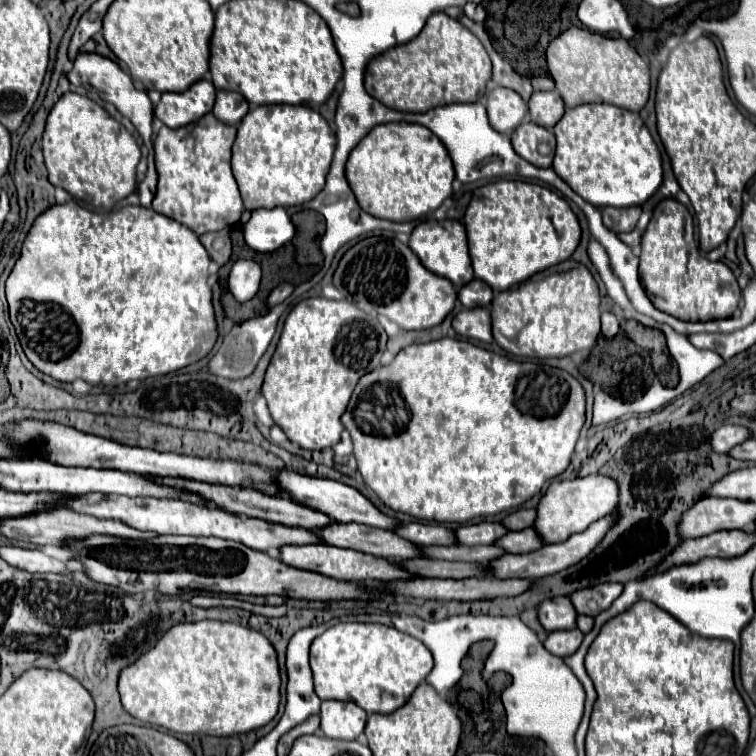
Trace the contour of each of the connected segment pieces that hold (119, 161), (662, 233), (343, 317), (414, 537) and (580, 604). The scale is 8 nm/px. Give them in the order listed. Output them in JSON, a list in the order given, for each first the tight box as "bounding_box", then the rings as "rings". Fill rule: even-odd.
[{"bounding_box":[42,93,140,211],"rings":[[[66,93],[52,107],[42,139],[42,151],[50,183],[54,187],[62,187],[74,199],[84,201],[92,207],[104,207],[106,211],[110,211],[118,201],[126,199],[130,193],[136,191],[136,165],[140,161],[140,147],[136,139],[126,131],[122,123],[112,119],[96,101],[84,95]]]},{"bounding_box":[640,199,742,321],"rings":[[[664,199],[654,209],[652,219],[646,227],[646,233],[642,235],[642,253],[640,253],[642,283],[644,283],[648,293],[662,297],[666,301],[666,309],[662,309],[662,311],[670,313],[676,319],[682,319],[682,321],[712,321],[712,319],[732,317],[734,311],[738,309],[738,301],[740,301],[740,295],[742,295],[738,281],[736,281],[734,273],[724,263],[708,261],[706,255],[700,253],[698,243],[694,241],[692,235],[690,235],[690,239],[686,239],[686,229],[684,229],[686,215],[688,215],[688,209],[676,199]]]},{"bounding_box":[262,297,386,449],"rings":[[[312,297],[300,301],[288,315],[284,331],[276,353],[268,365],[262,395],[268,401],[270,415],[274,423],[286,433],[292,443],[298,443],[304,449],[326,449],[334,447],[340,441],[344,425],[340,423],[342,413],[348,407],[352,391],[364,373],[370,373],[380,365],[384,353],[386,333],[376,321],[376,317],[364,313],[348,301],[330,301],[324,297]]]},{"bounding_box":[396,523,458,545],"rings":[[[408,523],[408,525],[400,525],[396,529],[398,535],[402,535],[404,539],[410,539],[418,545],[458,545],[456,535],[452,529],[442,527],[442,525],[424,525],[424,523]]]},{"bounding_box":[570,583,624,617],"rings":[[[602,583],[598,587],[590,587],[586,591],[578,591],[570,599],[572,599],[572,603],[574,603],[574,607],[576,607],[576,611],[580,615],[596,617],[604,609],[608,609],[614,603],[614,599],[618,599],[622,589],[624,587],[620,583]]]}]

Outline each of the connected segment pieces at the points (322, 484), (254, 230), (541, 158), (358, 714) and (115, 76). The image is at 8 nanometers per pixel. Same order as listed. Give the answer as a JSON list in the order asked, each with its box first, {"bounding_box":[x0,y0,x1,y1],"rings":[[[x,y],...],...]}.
[{"bounding_box":[274,469,400,531],"rings":[[[282,469],[282,471],[274,471],[276,479],[282,487],[282,491],[286,493],[288,499],[302,503],[306,507],[314,507],[316,511],[326,511],[326,515],[330,515],[334,521],[342,521],[342,523],[364,523],[370,527],[378,527],[378,529],[388,529],[394,531],[400,521],[394,517],[384,515],[382,511],[378,511],[372,501],[368,501],[358,489],[332,481],[332,479],[320,479],[320,477],[308,477],[308,475],[300,475],[296,471],[290,469]]]},{"bounding_box":[242,207,296,253],"rings":[[[284,207],[254,209],[242,231],[246,243],[258,253],[272,253],[290,243],[296,235],[296,227]]]},{"bounding_box":[512,121,556,167],"rings":[[[526,121],[514,131],[512,143],[514,143],[514,151],[518,151],[518,155],[522,155],[526,161],[534,163],[536,167],[552,165],[556,139],[550,129],[540,127],[532,121]]]},{"bounding_box":[320,701,368,741],"rings":[[[322,701],[320,709],[322,725],[326,737],[354,741],[366,727],[368,713],[356,703],[348,701]]]},{"bounding_box":[68,53,154,137],"rings":[[[80,53],[74,61],[72,71],[68,73],[68,79],[76,87],[96,91],[104,101],[112,103],[124,117],[128,117],[142,137],[152,137],[152,119],[154,119],[152,101],[150,101],[146,91],[140,91],[134,87],[132,77],[128,73],[124,73],[118,63],[114,63],[112,59],[102,57],[98,53]]]}]

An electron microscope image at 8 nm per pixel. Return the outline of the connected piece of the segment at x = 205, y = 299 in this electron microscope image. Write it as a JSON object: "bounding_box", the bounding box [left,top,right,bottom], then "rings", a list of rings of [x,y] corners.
{"bounding_box":[6,201,218,385],"rings":[[[74,201],[64,203],[64,205],[54,205],[34,221],[34,225],[28,231],[28,237],[24,241],[22,255],[16,261],[12,273],[6,281],[10,319],[16,327],[16,335],[20,339],[20,345],[22,345],[24,353],[28,355],[28,359],[34,363],[36,369],[50,375],[52,379],[68,381],[68,383],[74,379],[84,379],[86,383],[92,383],[92,385],[96,385],[96,383],[118,385],[118,383],[126,383],[130,379],[166,375],[166,373],[178,371],[182,367],[188,367],[188,365],[200,361],[216,345],[218,329],[216,329],[216,315],[214,315],[214,305],[212,305],[212,289],[208,287],[208,265],[210,265],[210,257],[208,257],[204,245],[200,243],[198,235],[192,229],[188,229],[186,225],[182,227],[182,223],[178,223],[170,217],[164,217],[152,209],[126,205],[118,211],[98,215],[98,213],[92,213],[92,211],[76,205]]]}

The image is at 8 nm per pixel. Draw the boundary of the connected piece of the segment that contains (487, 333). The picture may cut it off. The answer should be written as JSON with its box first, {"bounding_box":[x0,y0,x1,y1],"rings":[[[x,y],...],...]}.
{"bounding_box":[452,307,492,343],"rings":[[[476,307],[476,309],[462,309],[454,321],[452,327],[458,335],[468,339],[478,339],[484,343],[492,343],[492,323],[490,323],[490,309],[488,307]]]}

